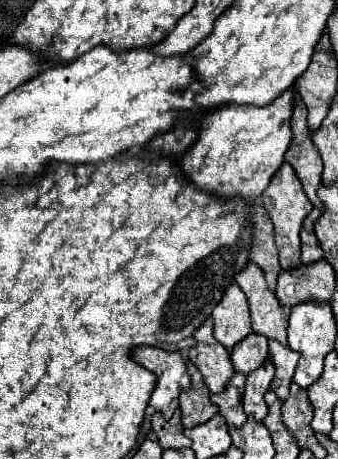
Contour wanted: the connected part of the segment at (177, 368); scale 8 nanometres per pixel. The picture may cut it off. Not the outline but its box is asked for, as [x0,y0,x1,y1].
[133,346,191,418]

